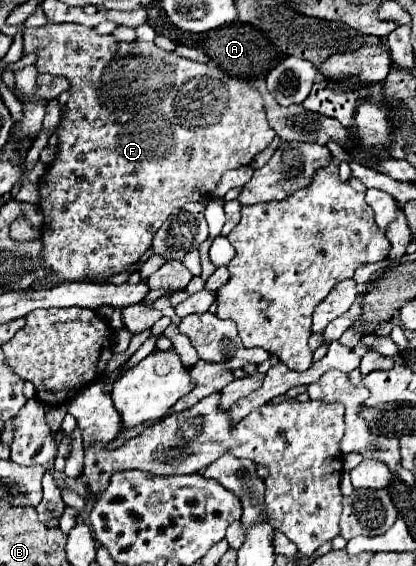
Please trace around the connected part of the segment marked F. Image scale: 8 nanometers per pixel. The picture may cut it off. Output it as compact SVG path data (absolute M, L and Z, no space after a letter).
M47 22L45 26L39 26L39 28L25 28L25 32L23 32L23 56L27 56L27 54L37 56L37 62L35 62L37 72L63 76L71 84L69 86L71 96L69 96L69 100L61 112L61 124L57 130L59 154L57 154L55 162L45 170L45 174L41 176L41 182L39 182L39 194L41 194L39 206L41 206L43 216L45 216L45 222L43 222L43 242L45 242L43 260L45 260L45 266L51 268L51 274L45 280L35 282L31 288L51 288L51 286L61 284L61 282L87 282L87 280L97 282L99 278L117 274L117 272L129 268L131 264L139 262L141 256L151 248L153 234L171 216L171 210L181 208L187 202L203 200L209 194L213 194L219 178L227 170L249 164L257 152L265 150L271 144L271 140L275 136L275 132L267 124L263 98L261 98L259 90L255 90L255 86L251 86L247 80L229 76L227 72L223 72L215 64L201 64L201 62L181 58L175 52L165 52L165 50L157 48L153 42L127 44L127 42L115 40L113 34L101 36L101 34L97 34L95 28L87 28L81 24Z

